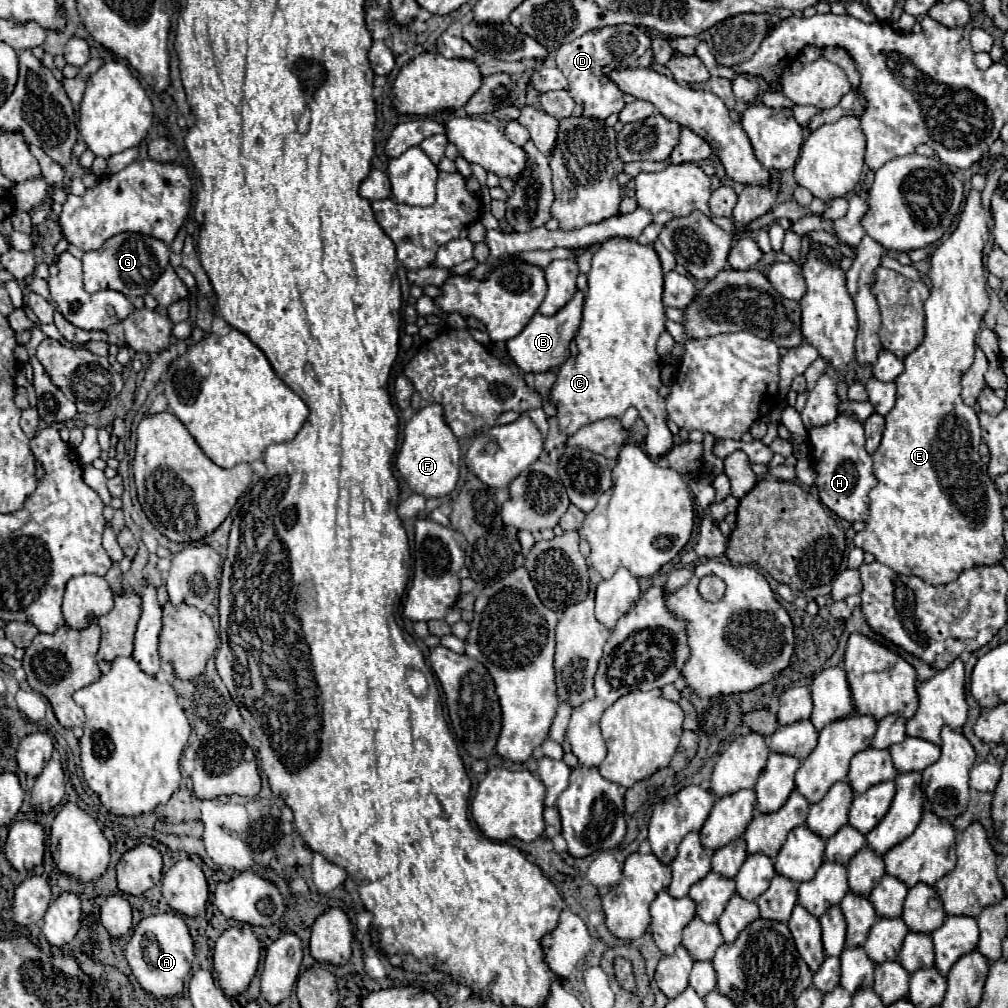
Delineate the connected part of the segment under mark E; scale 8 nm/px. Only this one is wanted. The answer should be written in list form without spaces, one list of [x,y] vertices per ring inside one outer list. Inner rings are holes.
[[[971,191],[967,195],[965,207],[961,211],[961,219],[957,229],[953,231],[953,235],[943,241],[941,247],[935,249],[935,253],[931,255],[931,271],[929,271],[929,279],[931,279],[931,295],[925,301],[925,339],[923,343],[905,357],[905,371],[895,379],[897,385],[897,401],[895,407],[885,415],[885,431],[883,431],[883,439],[881,445],[877,447],[877,451],[873,453],[873,475],[877,477],[877,485],[869,491],[869,519],[867,519],[867,527],[855,535],[855,545],[861,547],[863,551],[875,555],[875,559],[887,567],[891,567],[895,573],[901,575],[915,575],[921,577],[925,583],[929,585],[947,585],[951,581],[957,579],[957,575],[965,569],[973,569],[979,565],[993,565],[993,563],[1001,563],[1005,557],[1005,541],[1003,541],[1003,505],[1001,505],[1001,495],[995,487],[995,483],[989,477],[987,465],[981,463],[979,457],[979,445],[981,445],[981,427],[979,427],[979,417],[977,413],[967,407],[963,403],[961,395],[961,375],[973,365],[973,351],[975,351],[975,335],[981,329],[981,321],[983,315],[989,307],[989,297],[987,297],[987,279],[985,279],[985,269],[983,269],[983,247],[987,243],[989,237],[989,223],[991,223],[991,211],[981,207],[981,193],[979,191]]]

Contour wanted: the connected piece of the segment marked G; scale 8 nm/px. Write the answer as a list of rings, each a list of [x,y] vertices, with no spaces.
[[[119,233],[105,241],[105,245],[97,251],[87,251],[83,255],[83,277],[85,291],[95,293],[103,289],[121,291],[129,299],[141,297],[149,293],[149,287],[159,279],[159,275],[169,265],[169,247],[149,235],[141,233]]]

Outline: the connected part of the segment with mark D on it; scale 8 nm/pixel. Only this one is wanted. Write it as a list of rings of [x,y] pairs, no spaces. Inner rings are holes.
[[[615,25],[615,27],[601,27],[593,29],[579,39],[561,45],[555,51],[555,65],[557,69],[569,79],[567,93],[571,99],[583,107],[585,117],[593,119],[607,119],[613,113],[619,113],[625,107],[623,91],[603,73],[603,67],[649,67],[653,63],[651,39],[633,25]]]

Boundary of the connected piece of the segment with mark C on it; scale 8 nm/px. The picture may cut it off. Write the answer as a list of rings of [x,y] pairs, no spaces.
[[[609,239],[591,259],[591,269],[587,273],[589,289],[585,293],[583,317],[579,331],[575,335],[577,355],[569,357],[557,373],[557,381],[551,387],[549,399],[557,409],[559,429],[565,435],[573,435],[579,427],[589,425],[599,419],[621,419],[629,407],[639,411],[639,417],[647,425],[645,453],[651,459],[659,459],[673,447],[673,435],[667,427],[665,399],[659,395],[661,389],[661,359],[655,353],[655,343],[665,331],[665,307],[663,307],[663,269],[659,257],[651,245],[639,245],[633,239]]]

